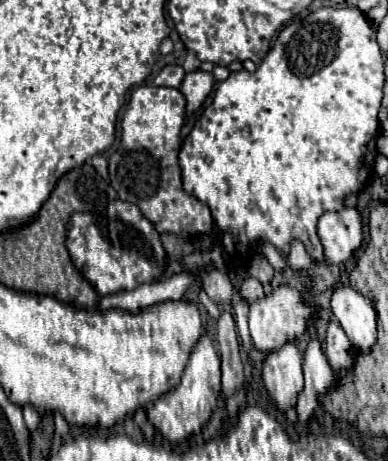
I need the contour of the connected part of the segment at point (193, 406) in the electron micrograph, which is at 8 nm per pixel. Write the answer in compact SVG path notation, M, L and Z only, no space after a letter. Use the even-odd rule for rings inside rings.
M202 334L190 352L190 360L186 364L180 384L148 406L146 410L148 420L162 436L166 436L172 442L188 438L208 422L212 410L216 408L218 392L220 392L220 356L214 350L214 344L208 338L208 334Z

